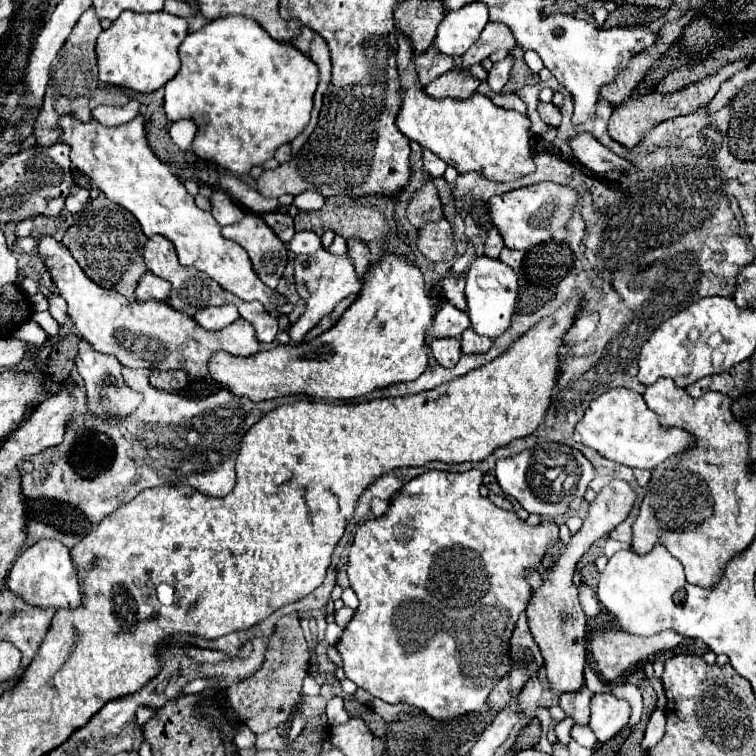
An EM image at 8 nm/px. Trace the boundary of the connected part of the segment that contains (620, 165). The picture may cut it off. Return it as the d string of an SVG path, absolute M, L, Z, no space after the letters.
M578 134L578 136L574 136L570 140L570 148L572 148L574 156L580 160L580 164L584 164L594 174L602 174L602 172L610 172L610 170L628 172L628 170L634 168L634 164L630 164L628 160L616 156L608 148L604 148L590 134Z

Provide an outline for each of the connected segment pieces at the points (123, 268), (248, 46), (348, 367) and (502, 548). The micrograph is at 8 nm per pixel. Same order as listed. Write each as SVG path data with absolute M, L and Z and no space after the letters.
M104 194L96 200L90 200L80 214L76 214L74 224L66 230L62 244L70 250L74 260L80 264L84 274L98 286L112 288L128 300L136 300L134 290L142 274L146 274L146 264L142 260L144 236L138 220L122 206L110 202Z
M228 16L228 18L222 18L222 20L216 20L216 22L210 22L206 24L202 30L198 32L192 32L188 34L180 48L178 48L178 54L180 54L180 60L182 60L182 68L180 72L164 86L166 94L164 94L164 112L166 112L166 118L170 122L176 122L176 120L182 120L182 118L190 118L190 120L196 120L196 126L198 126L198 132L194 136L194 142L192 142L192 150L196 156L204 158L204 160L210 160L234 174L248 174L252 166L262 166L266 160L274 158L274 152L278 146L282 144L288 144L292 142L302 130L304 126L308 124L310 120L310 112L312 112L312 96L316 92L316 86L318 86L318 68L316 64L306 58L300 50L296 50L294 46L286 46L286 44L280 44L276 42L268 32L262 30L262 26L258 26L252 18L246 18L246 16Z
M386 250L378 262L374 262L364 274L362 290L356 302L340 316L340 320L320 334L318 338L302 344L276 346L268 352L258 352L254 356L232 356L232 354L214 354L210 358L210 376L218 384L230 388L238 396L248 396L254 402L272 400L278 396L306 394L312 398L330 398L330 400L350 400L372 390L386 388L396 382L416 380L428 366L426 354L426 330L434 322L434 304L424 292L422 272L404 256Z
M472 468L468 472L456 472L456 474L438 472L438 470L422 474L420 478L414 478L412 482L408 482L400 490L400 494L396 498L392 498L390 510L384 516L364 522L358 528L354 542L350 546L348 578L350 578L352 590L360 598L360 606L358 606L354 618L350 620L350 624L344 628L342 638L336 644L336 648L344 660L346 678L350 678L358 688L364 688L366 692L370 692L374 698L380 698L388 704L402 702L402 704L416 706L420 710L426 710L426 714L438 722L448 722L458 716L480 710L484 706L488 694L492 692L492 688L498 684L498 680L510 672L510 666L512 666L512 660L508 656L510 636L512 636L512 630L514 630L514 624L516 624L520 612L526 610L526 604L532 594L532 588L530 588L526 576L530 570L538 570L544 554L558 540L558 526L554 522L542 522L540 526L530 528L514 512L506 512L506 510L494 506L488 498L482 498L478 492L480 482L482 482L482 472L476 468Z

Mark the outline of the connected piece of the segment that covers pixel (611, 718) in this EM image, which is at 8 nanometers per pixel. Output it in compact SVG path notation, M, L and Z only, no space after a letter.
M610 692L594 694L590 710L590 728L602 744L614 738L628 724L630 718L630 704L626 700L612 696Z

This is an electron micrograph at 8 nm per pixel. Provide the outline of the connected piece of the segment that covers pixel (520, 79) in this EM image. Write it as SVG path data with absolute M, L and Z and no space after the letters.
M516 46L512 48L512 56L514 56L514 68L512 68L512 74L510 74L510 80L506 82L506 86L502 88L502 94L506 92L516 92L528 84L536 84L540 82L540 78L536 74L530 72L530 68L526 66L524 62L524 52L522 50L516 50Z

